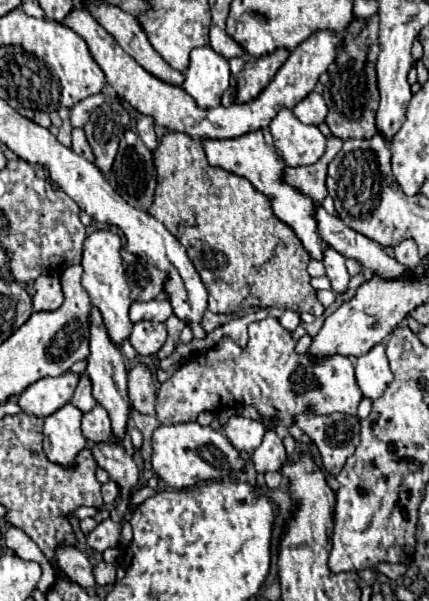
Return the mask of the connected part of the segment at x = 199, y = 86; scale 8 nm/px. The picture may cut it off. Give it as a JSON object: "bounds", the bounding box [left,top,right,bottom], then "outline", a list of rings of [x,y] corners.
{"bounds":[181,45,229,109],"outline":[[[209,45],[191,51],[191,63],[185,71],[181,89],[191,95],[197,107],[211,109],[221,105],[221,95],[229,87],[229,63]]]}

